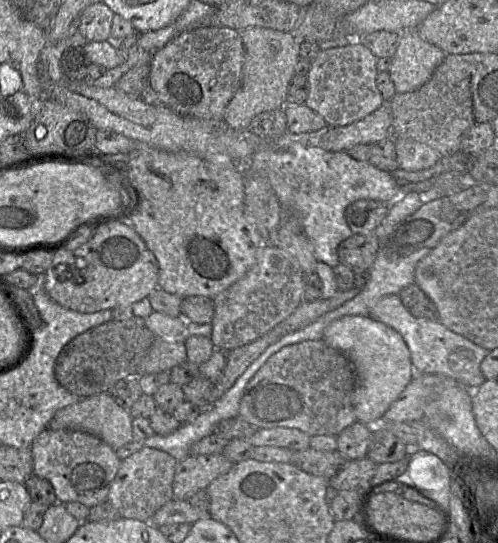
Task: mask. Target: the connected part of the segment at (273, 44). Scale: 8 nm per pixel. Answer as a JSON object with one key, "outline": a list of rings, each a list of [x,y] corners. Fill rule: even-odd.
{"outline":[[[251,27],[238,32],[244,48],[242,84],[225,108],[223,121],[235,131],[242,132],[247,130],[256,115],[286,105],[288,87],[300,58],[300,47],[289,32],[264,27]]]}

